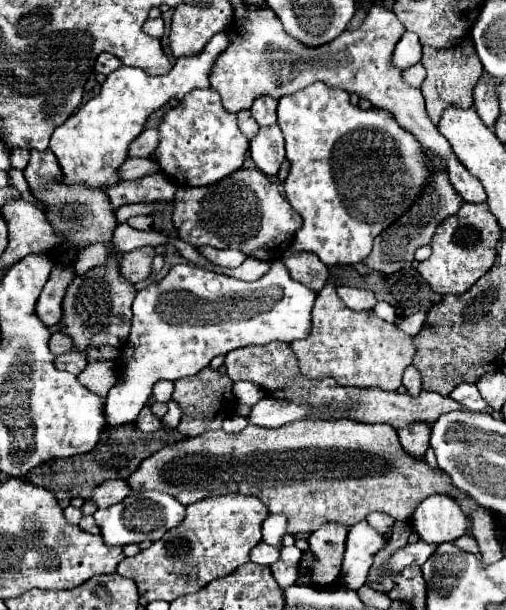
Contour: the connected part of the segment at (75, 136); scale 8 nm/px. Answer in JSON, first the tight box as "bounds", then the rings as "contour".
{"bounds":[49,31,229,187],"contour":[[[221,31],[207,43],[205,51],[201,51],[199,55],[189,59],[177,59],[177,63],[167,75],[151,77],[145,71],[127,65],[111,71],[103,81],[99,95],[87,101],[51,135],[49,149],[57,151],[57,159],[61,159],[63,181],[89,183],[91,187],[115,185],[117,167],[127,159],[127,147],[143,131],[147,117],[169,99],[183,99],[189,91],[197,87],[209,87],[213,63],[217,55],[225,51],[225,47],[229,47],[229,37],[225,31]]]}

